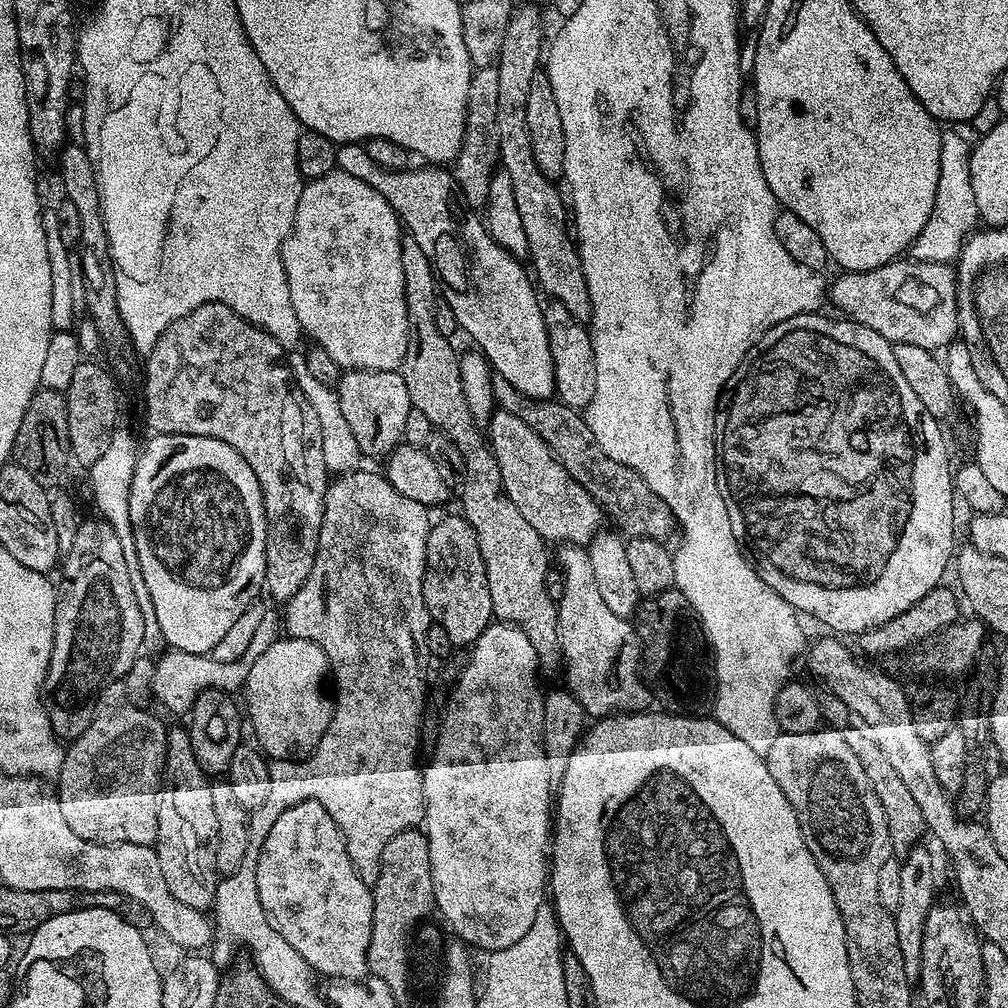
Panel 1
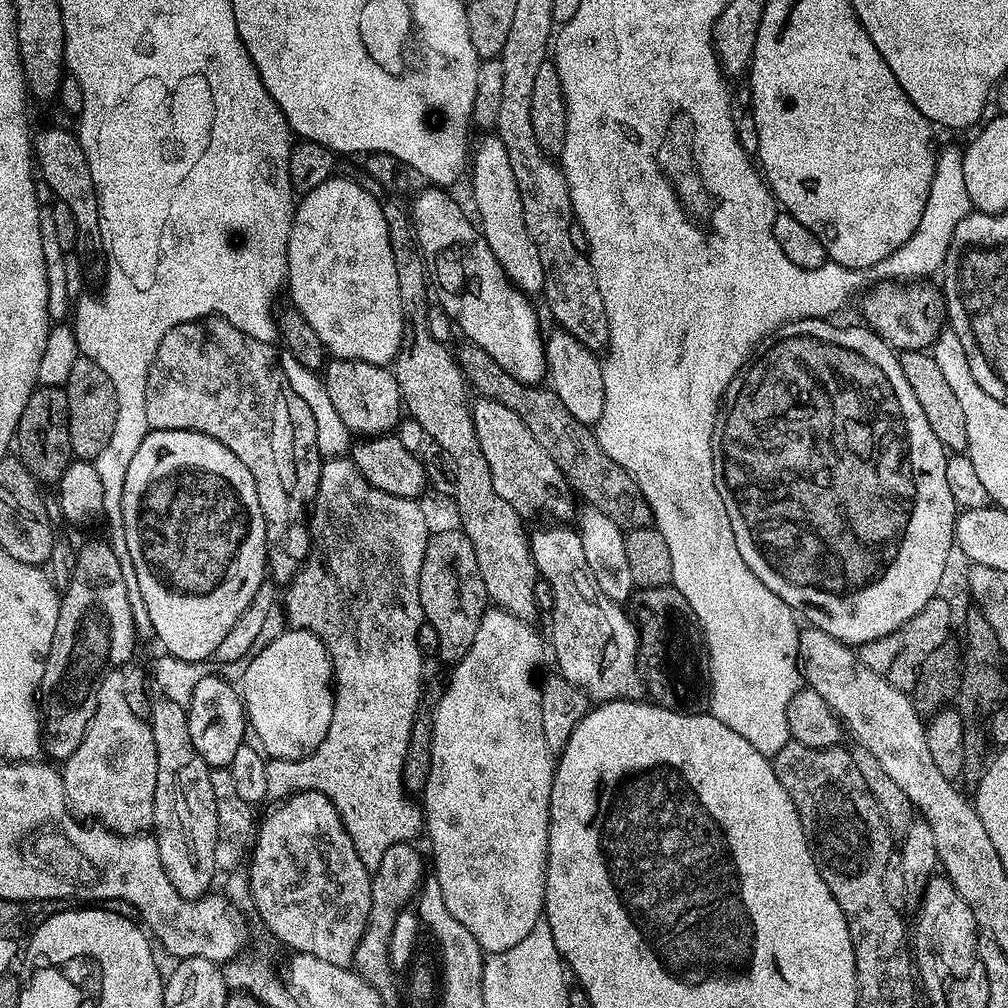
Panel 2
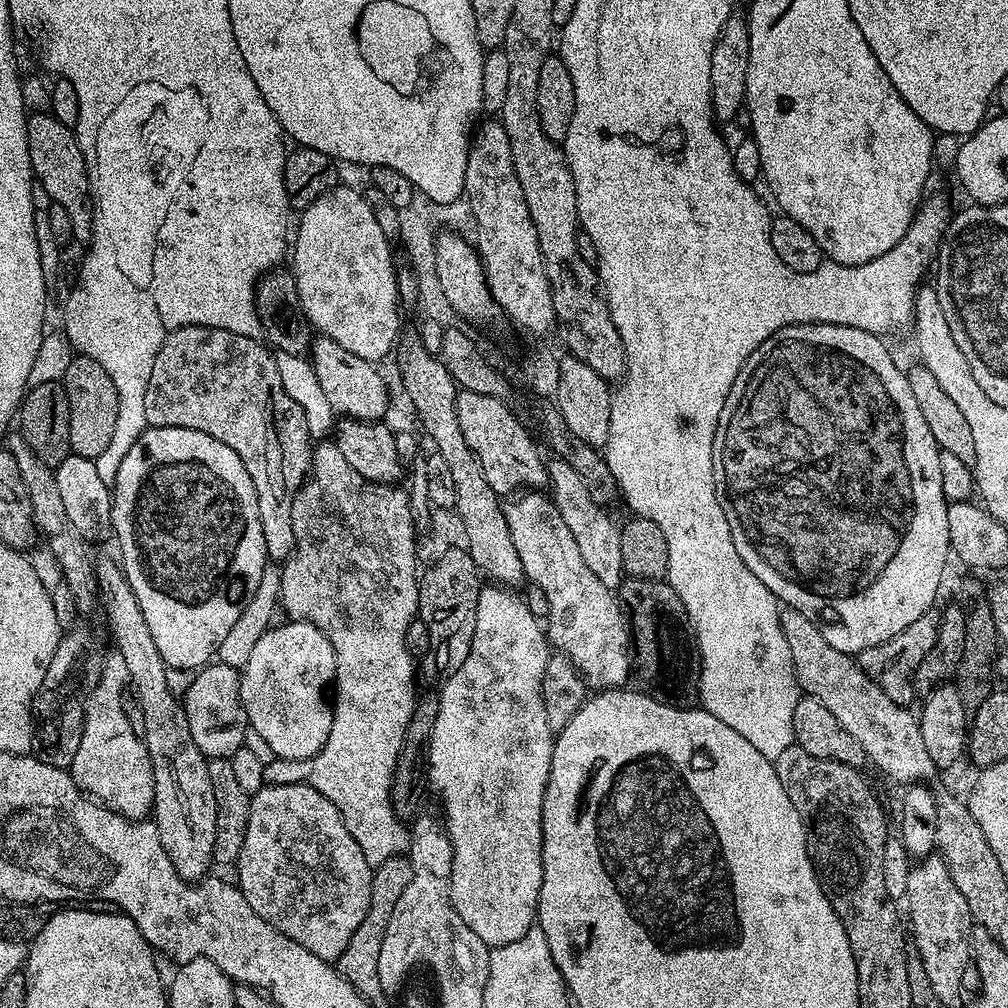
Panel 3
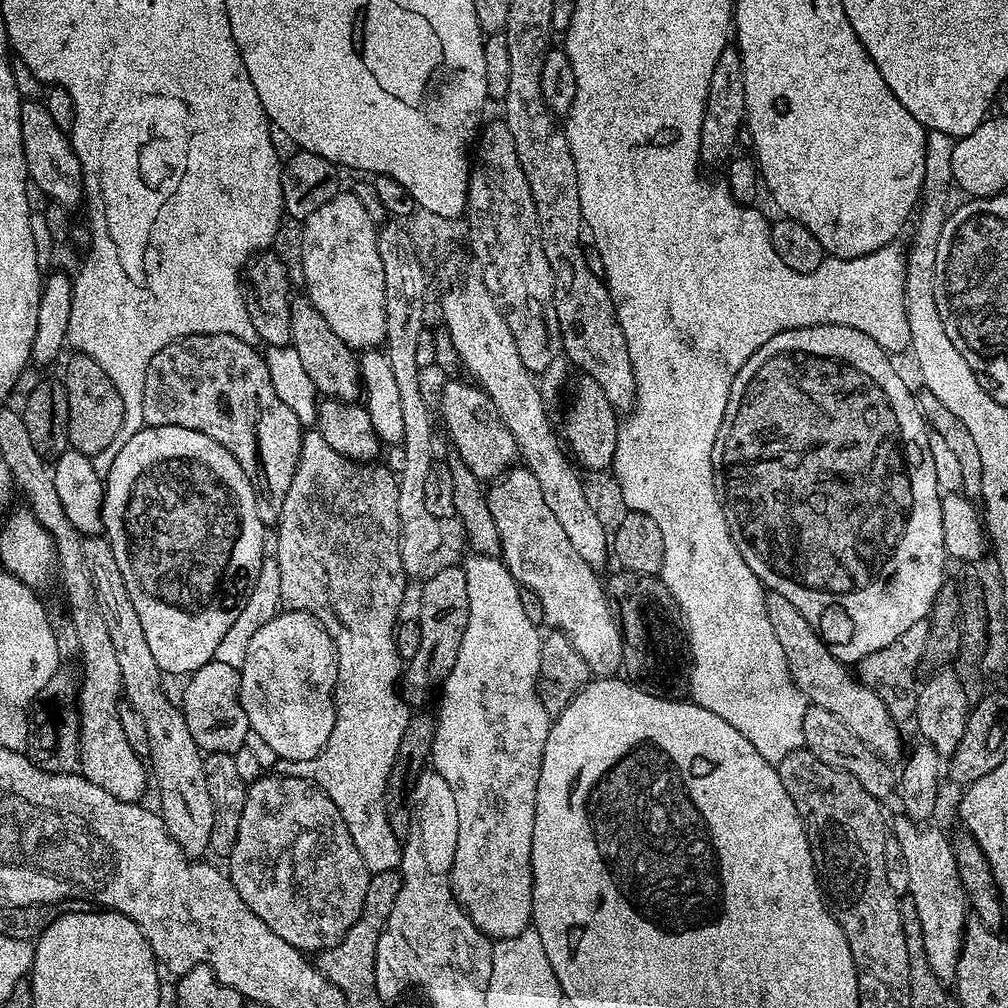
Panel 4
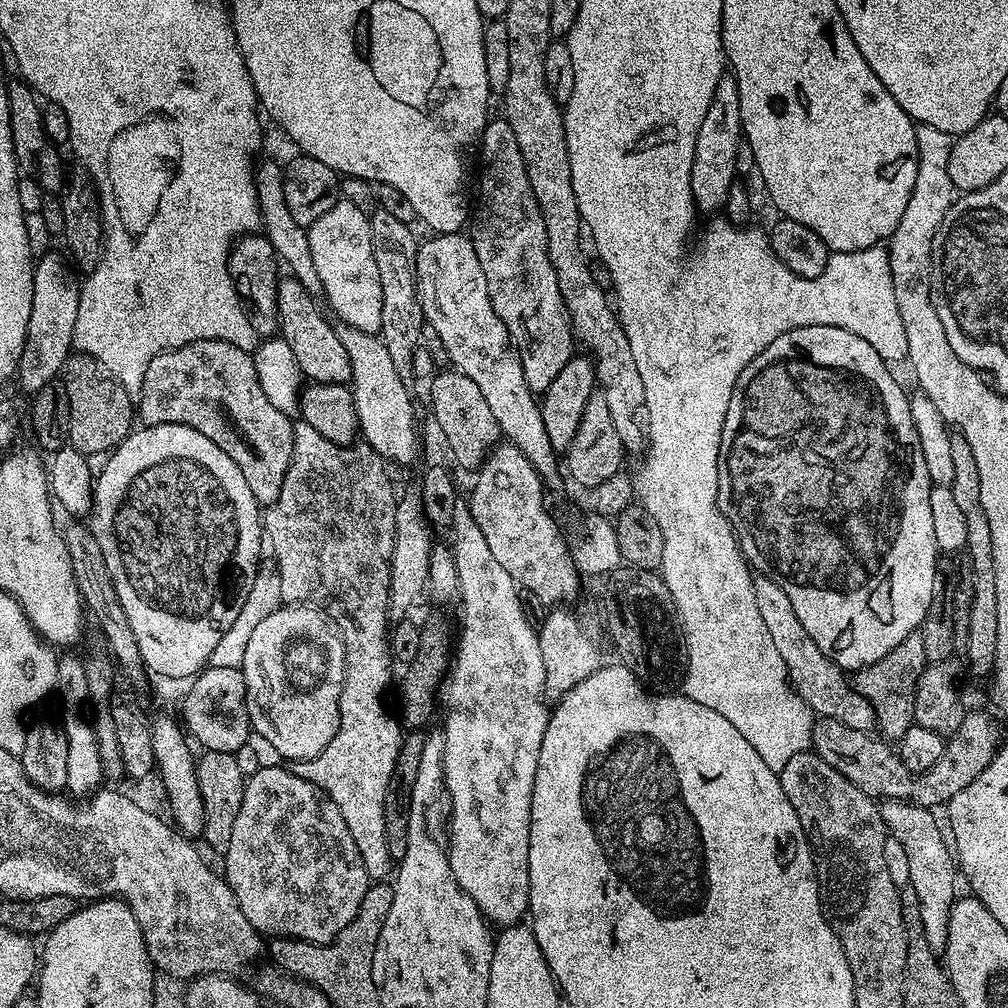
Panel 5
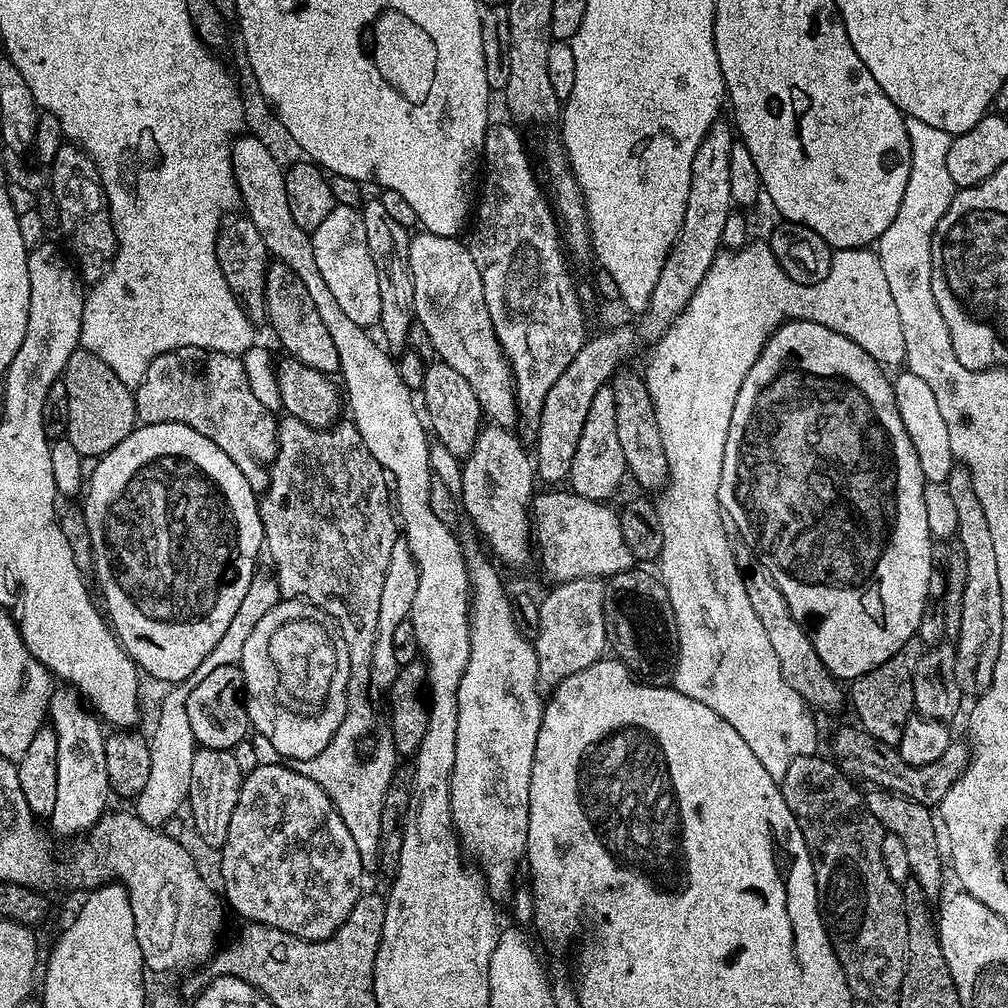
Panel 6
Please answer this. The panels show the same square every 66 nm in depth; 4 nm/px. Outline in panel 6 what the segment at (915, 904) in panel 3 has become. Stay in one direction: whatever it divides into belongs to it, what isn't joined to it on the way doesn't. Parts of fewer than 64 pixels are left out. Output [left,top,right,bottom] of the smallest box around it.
[866,790,946,898]

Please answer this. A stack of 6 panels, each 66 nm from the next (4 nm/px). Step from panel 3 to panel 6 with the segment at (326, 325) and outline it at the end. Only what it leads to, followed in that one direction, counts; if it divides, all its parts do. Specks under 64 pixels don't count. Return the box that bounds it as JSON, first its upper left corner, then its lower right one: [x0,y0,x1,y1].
[310,204,382,329]

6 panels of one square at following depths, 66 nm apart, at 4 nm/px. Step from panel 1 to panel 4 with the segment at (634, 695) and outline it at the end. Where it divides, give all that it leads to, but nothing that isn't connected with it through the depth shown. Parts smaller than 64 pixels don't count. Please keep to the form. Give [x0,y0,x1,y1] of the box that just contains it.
[487,466,624,678]

